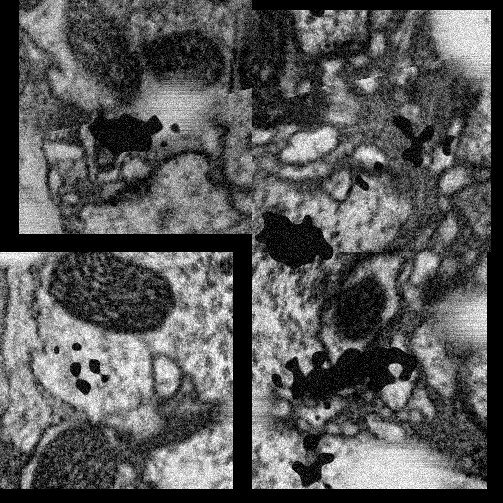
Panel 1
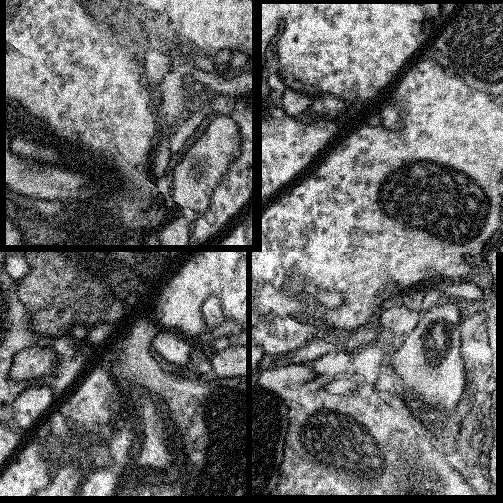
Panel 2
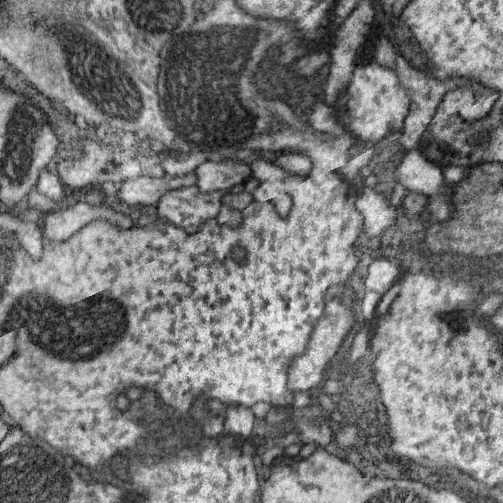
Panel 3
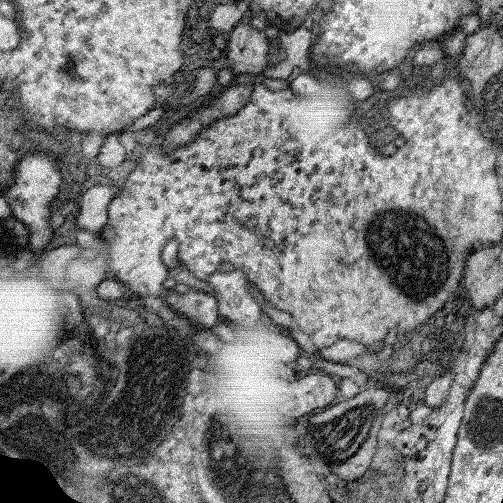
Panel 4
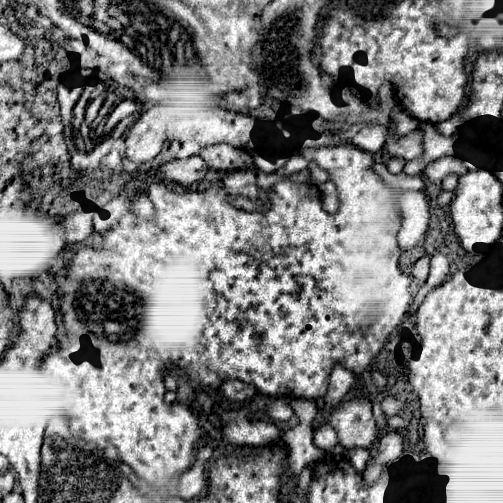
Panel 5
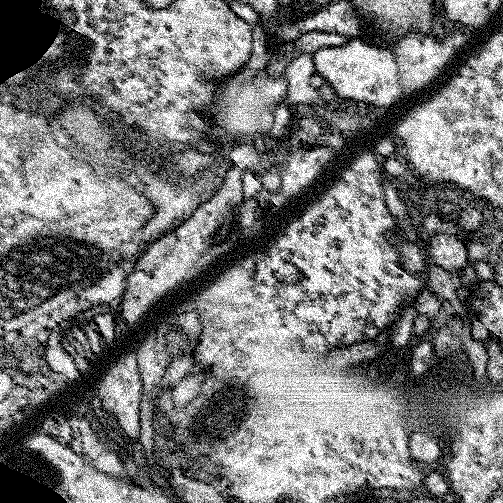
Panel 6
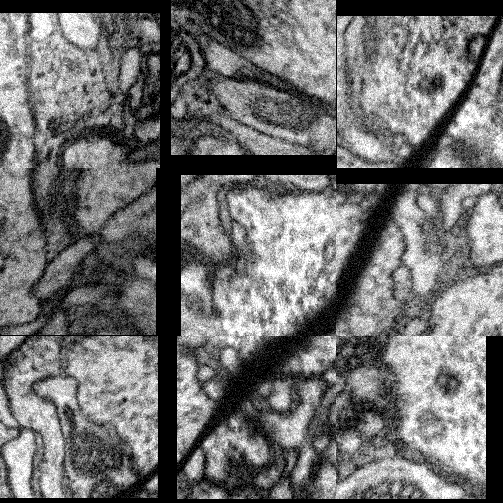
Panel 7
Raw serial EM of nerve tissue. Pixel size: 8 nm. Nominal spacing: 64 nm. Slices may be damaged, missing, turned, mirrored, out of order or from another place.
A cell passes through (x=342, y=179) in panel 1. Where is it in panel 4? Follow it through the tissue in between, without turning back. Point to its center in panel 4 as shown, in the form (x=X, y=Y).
(x=169, y=254)

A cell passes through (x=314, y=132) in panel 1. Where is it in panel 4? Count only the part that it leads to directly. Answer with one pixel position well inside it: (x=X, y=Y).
(x=199, y=307)

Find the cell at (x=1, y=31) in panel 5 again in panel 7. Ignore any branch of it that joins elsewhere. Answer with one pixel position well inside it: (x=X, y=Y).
(x=77, y=25)

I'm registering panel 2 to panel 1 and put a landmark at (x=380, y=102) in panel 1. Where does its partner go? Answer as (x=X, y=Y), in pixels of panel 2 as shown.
(x=151, y=401)

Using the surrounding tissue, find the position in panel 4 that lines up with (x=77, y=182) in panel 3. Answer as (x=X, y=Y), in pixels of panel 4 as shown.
(x=322, y=378)

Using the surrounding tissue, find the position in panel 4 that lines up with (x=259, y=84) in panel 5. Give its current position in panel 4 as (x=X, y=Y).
(x=177, y=388)

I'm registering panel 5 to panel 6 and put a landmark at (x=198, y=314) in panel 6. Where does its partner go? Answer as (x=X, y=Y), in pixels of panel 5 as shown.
(x=160, y=239)

